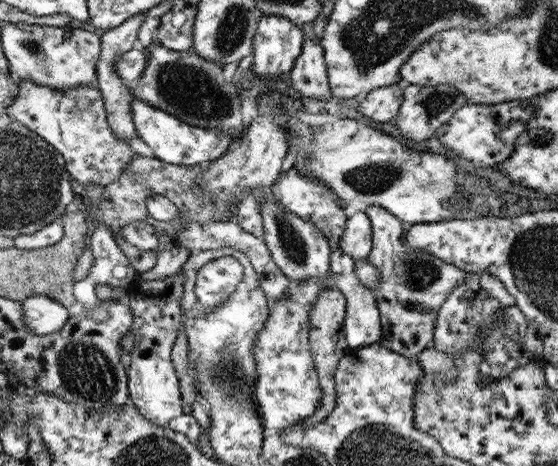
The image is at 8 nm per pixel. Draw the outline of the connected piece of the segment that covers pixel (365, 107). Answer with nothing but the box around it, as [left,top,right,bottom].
[357,81,403,123]

